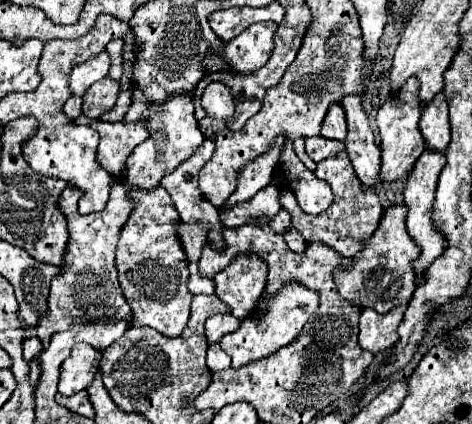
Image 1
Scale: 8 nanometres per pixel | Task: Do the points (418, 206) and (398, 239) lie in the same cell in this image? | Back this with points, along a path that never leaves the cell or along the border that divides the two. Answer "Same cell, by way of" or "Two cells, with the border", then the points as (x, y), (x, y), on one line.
Two cells, with the border (404, 204), (408, 209), (406, 228), (409, 237), (413, 238), (414, 244), (417, 244), (421, 250), (421, 254), (418, 254), (417, 259), (412, 264)

